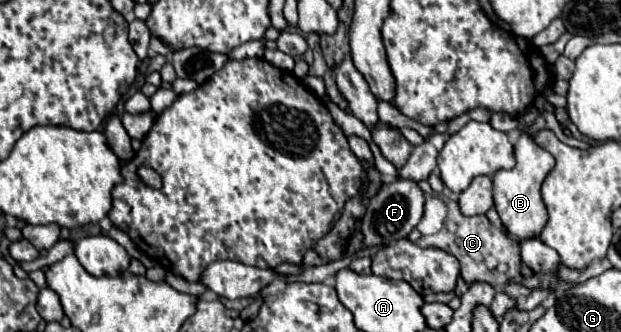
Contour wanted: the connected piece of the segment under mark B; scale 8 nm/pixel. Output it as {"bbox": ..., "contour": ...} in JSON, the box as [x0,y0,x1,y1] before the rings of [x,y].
{"bbox":[493,132,555,240],"contour":[[[521,132],[517,144],[515,144],[515,158],[517,164],[511,170],[499,170],[493,176],[493,200],[495,200],[495,208],[501,216],[501,222],[507,230],[509,236],[517,238],[517,240],[525,240],[531,236],[537,236],[545,222],[547,222],[547,210],[545,204],[541,200],[541,184],[547,178],[549,170],[555,166],[555,158],[541,148],[533,134],[529,132]]]}

